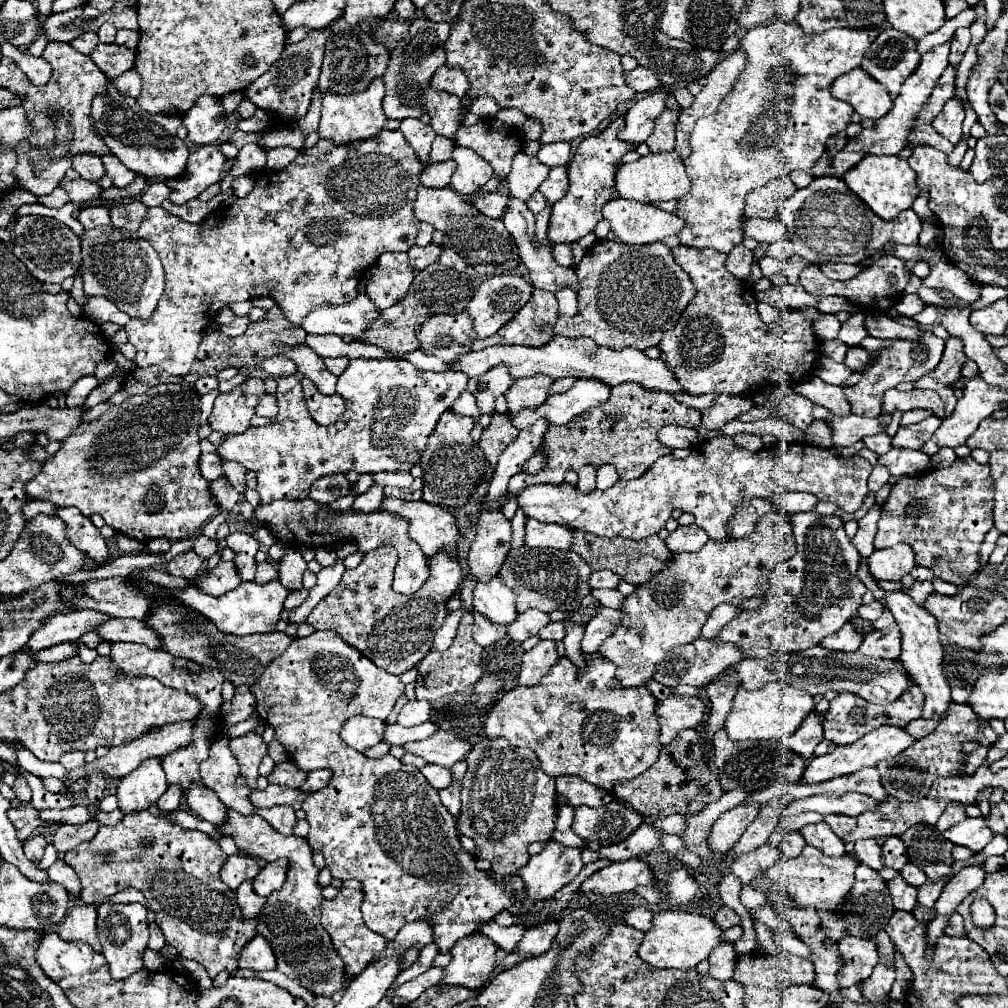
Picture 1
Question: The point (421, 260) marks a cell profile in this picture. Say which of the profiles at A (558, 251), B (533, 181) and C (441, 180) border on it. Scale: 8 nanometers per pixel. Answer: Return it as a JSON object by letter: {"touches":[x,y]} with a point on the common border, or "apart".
{"A":"apart","B":"apart","C":"apart"}

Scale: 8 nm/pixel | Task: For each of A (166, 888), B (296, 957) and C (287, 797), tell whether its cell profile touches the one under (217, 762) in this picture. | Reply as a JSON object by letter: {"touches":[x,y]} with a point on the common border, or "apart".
{"A":"apart","B":{"touches":[241,813]},"C":{"touches":[249,800]}}

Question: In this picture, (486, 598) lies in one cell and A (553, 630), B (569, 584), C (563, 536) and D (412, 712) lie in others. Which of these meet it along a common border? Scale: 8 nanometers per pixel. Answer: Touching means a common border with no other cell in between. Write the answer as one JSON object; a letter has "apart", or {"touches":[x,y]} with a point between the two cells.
{"A":"apart","B":{"touches":[511,590]},"C":"apart","D":"apart"}

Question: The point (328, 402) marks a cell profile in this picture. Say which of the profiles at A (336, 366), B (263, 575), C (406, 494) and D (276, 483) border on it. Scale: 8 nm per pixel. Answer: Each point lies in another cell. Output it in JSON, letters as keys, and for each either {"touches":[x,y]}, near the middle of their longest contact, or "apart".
{"A":"apart","B":"apart","C":"apart","D":{"touches":[309,411]}}

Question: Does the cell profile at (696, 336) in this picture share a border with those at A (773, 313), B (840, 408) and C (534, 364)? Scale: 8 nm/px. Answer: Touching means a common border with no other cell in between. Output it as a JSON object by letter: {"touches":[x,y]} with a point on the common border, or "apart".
{"A":{"touches":[761,318]},"B":{"touches":[802,378]},"C":{"touches":[672,373]}}

